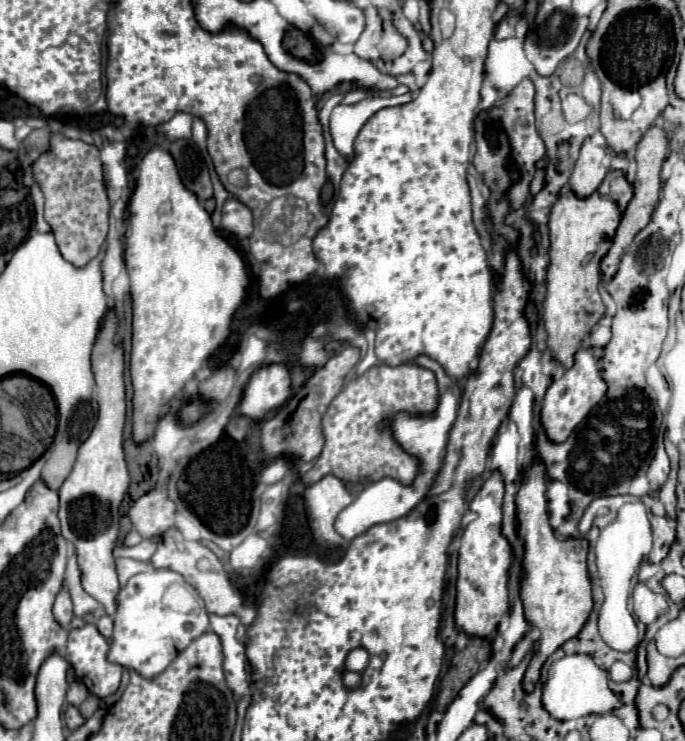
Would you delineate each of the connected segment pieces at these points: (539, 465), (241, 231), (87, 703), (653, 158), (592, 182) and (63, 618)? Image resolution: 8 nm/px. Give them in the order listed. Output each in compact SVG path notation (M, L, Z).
M534 458L524 482L516 496L516 508L520 518L520 536L524 540L524 578L522 578L522 604L526 620L540 630L540 640L534 644L534 658L524 674L524 690L532 692L540 678L540 670L548 656L552 656L566 640L574 638L586 624L594 602L592 588L586 570L588 542L584 538L556 538L544 512L546 500L546 466L540 458Z
M228 198L222 208L222 228L238 238L248 238L252 234L252 212L236 198Z
M88 696L80 706L78 706L78 710L80 710L80 714L84 716L84 718L90 718L98 708L100 708L100 698L96 698L96 696Z
M652 126L644 138L638 142L636 146L636 164L638 164L638 172L636 172L636 180L634 180L634 198L630 200L624 216L622 216L622 222L618 226L618 232L614 236L614 244L610 248L610 252L606 254L606 258L602 260L602 278L604 280L610 280L614 274L616 274L616 268L618 268L618 262L624 254L624 250L630 246L630 242L634 240L634 236L650 222L652 218L652 212L660 200L660 192L662 192L662 180L660 180L660 170L662 170L662 164L668 156L668 134L666 130L658 128L658 126Z
M586 138L580 156L574 164L572 176L570 176L570 186L576 192L576 196L586 198L590 196L604 180L608 168L604 166L604 146L598 146L592 142L592 138Z
M64 588L64 590L56 596L56 602L54 602L54 618L56 618L56 622L60 622L60 626L70 628L72 616L74 616L74 614L72 614L72 600L70 600L68 590Z

